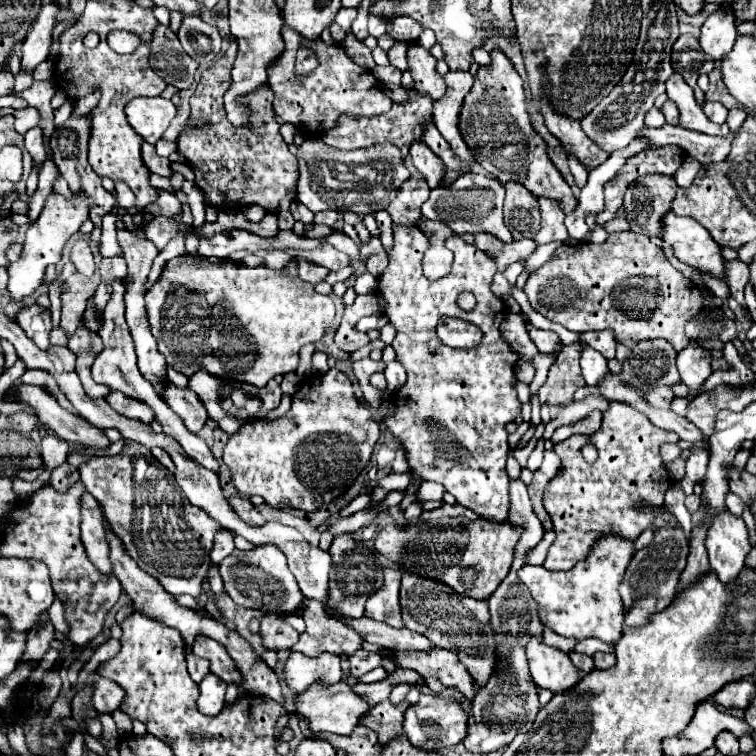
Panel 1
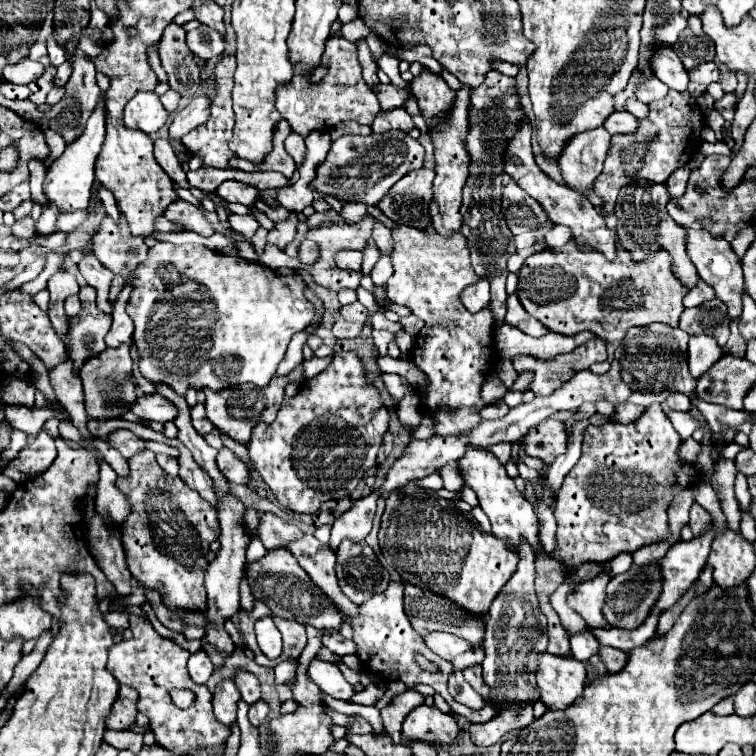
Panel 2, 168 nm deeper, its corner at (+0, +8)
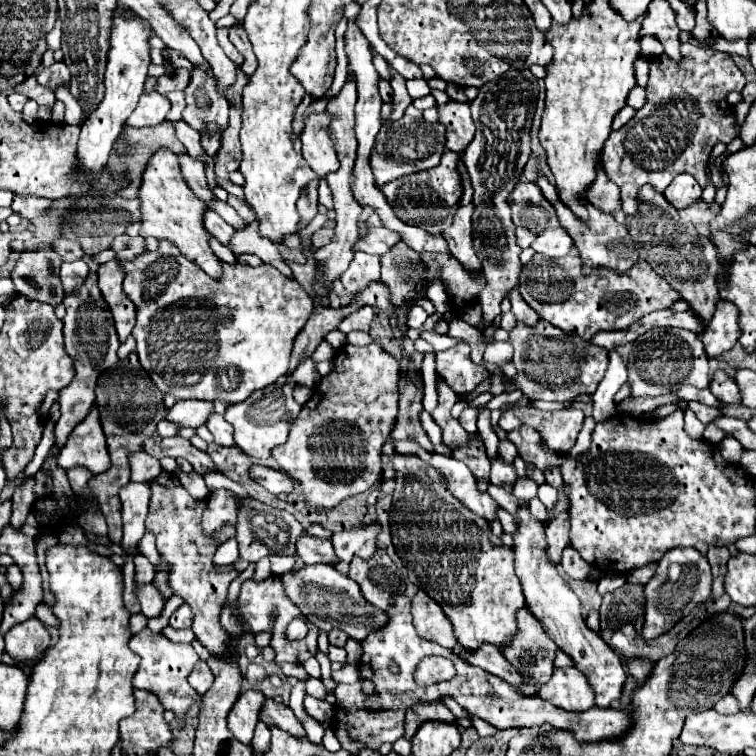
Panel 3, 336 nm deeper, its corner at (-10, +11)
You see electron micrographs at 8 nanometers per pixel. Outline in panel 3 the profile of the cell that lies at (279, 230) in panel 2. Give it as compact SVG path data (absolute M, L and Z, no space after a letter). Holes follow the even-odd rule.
M318 179L310 181L306 185L306 195L300 195L298 199L298 213L302 217L302 229L312 221L312 217L318 213Z

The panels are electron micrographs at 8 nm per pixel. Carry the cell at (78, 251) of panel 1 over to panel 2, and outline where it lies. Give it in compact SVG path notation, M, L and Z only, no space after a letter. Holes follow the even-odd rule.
M84 254L84 258L80 260L78 264L78 270L80 274L84 276L84 280L96 288L98 292L98 308L104 312L104 314L112 314L112 306L108 304L108 290L110 290L110 282L114 278L114 274L104 268L92 254Z

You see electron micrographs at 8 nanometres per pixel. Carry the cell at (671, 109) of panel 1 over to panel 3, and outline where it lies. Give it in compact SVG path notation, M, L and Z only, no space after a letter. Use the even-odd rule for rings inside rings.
M690 43L680 47L682 61L674 63L666 53L650 59L650 79L646 87L646 105L636 111L636 115L618 131L612 131L602 153L602 167L610 181L614 181L622 191L622 211L634 215L638 209L638 191L642 185L652 185L660 193L670 185L670 181L680 173L690 173L704 189L710 185L706 163L716 143L730 143L736 137L736 115L728 105L726 97L730 91L742 91L746 79L736 67L728 53L714 49L700 49Z

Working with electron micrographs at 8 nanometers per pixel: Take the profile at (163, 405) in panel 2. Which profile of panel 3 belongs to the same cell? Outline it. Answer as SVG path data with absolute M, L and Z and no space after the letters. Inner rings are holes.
M178 401L168 411L168 421L180 427L202 427L206 425L210 413L214 413L214 403L208 401Z

